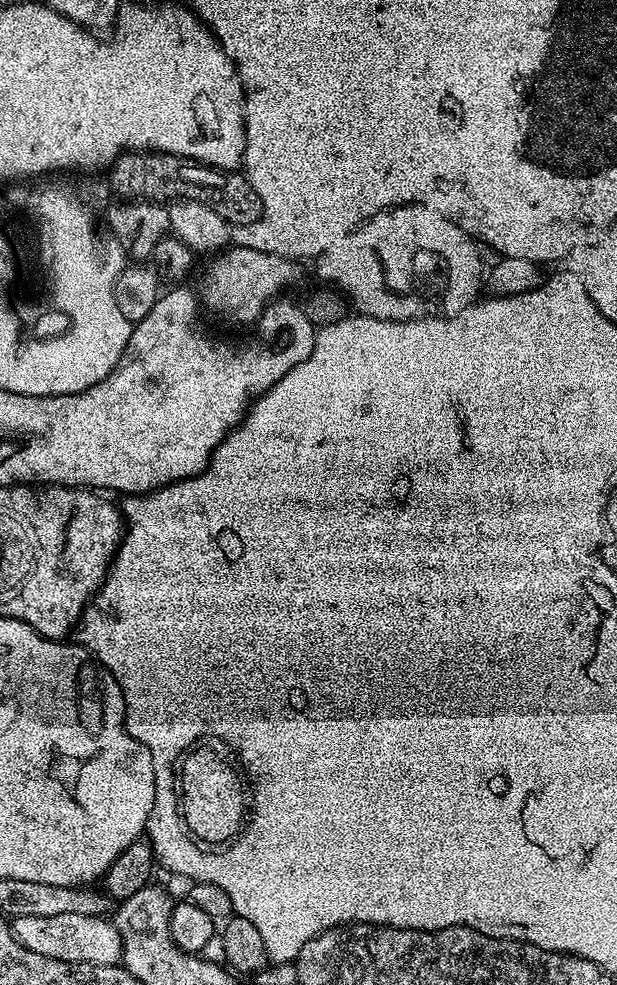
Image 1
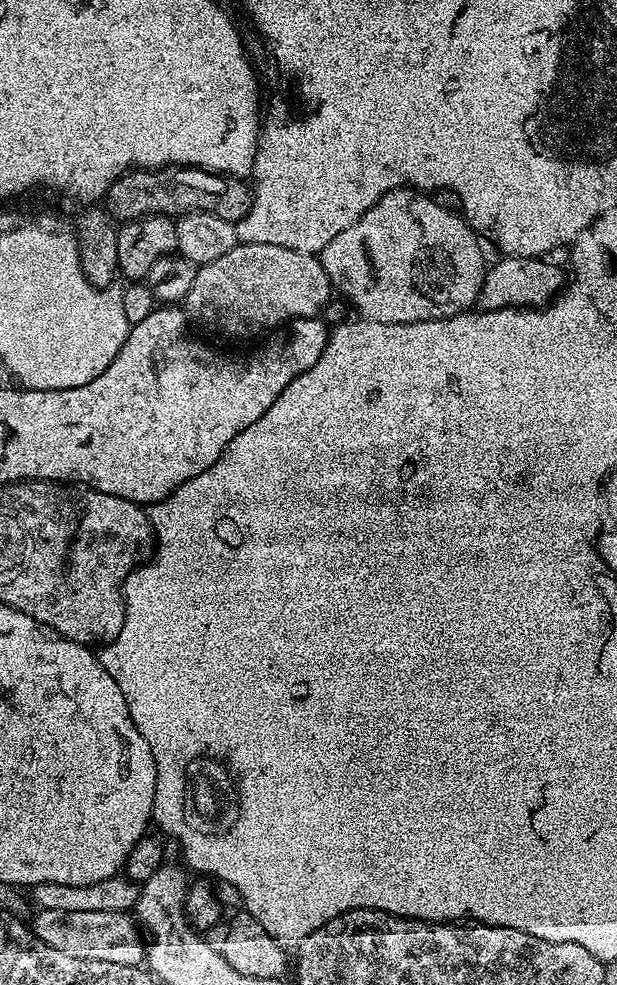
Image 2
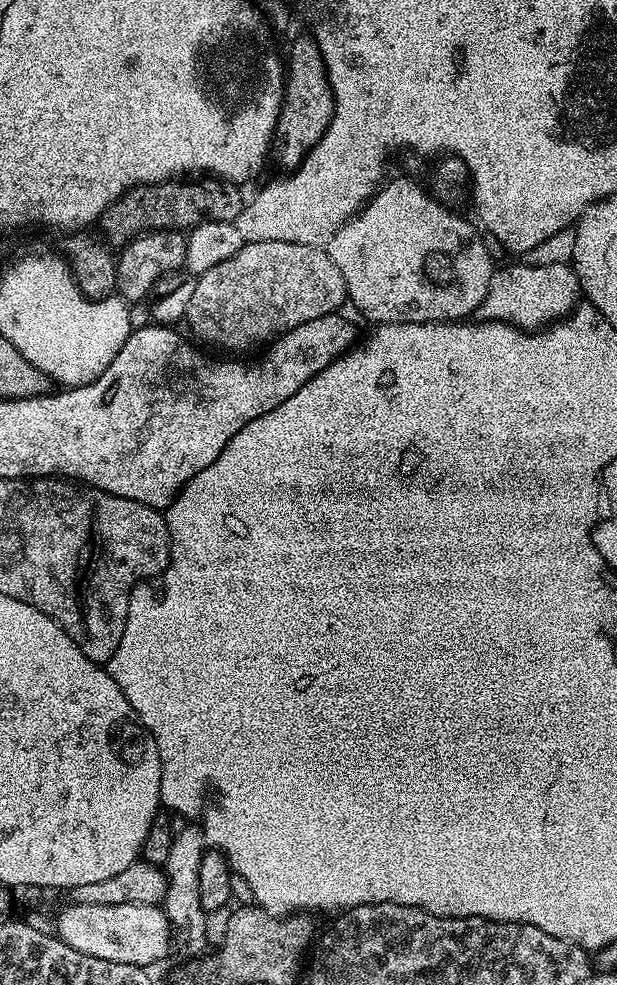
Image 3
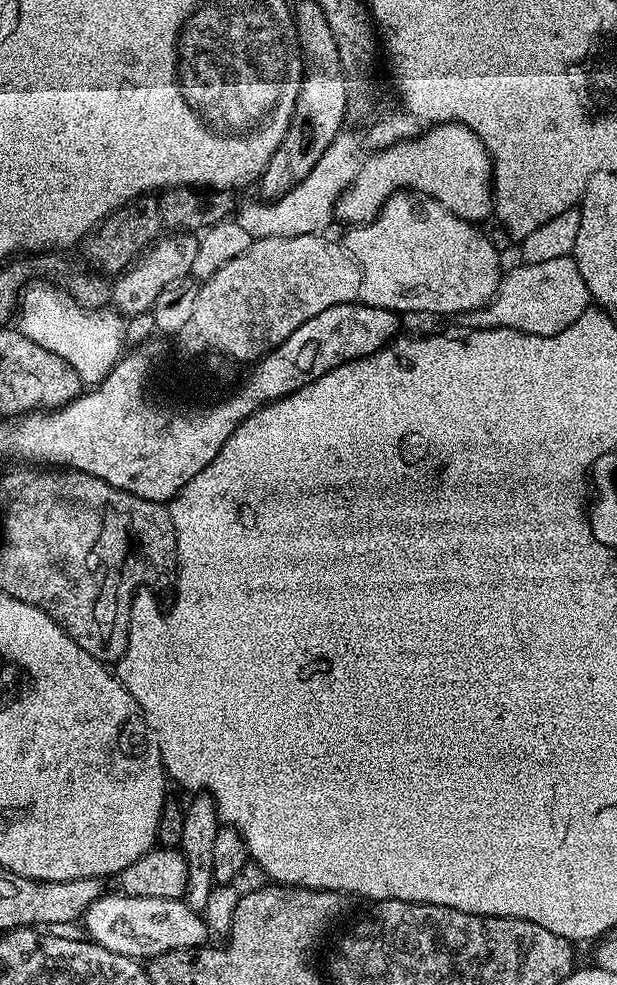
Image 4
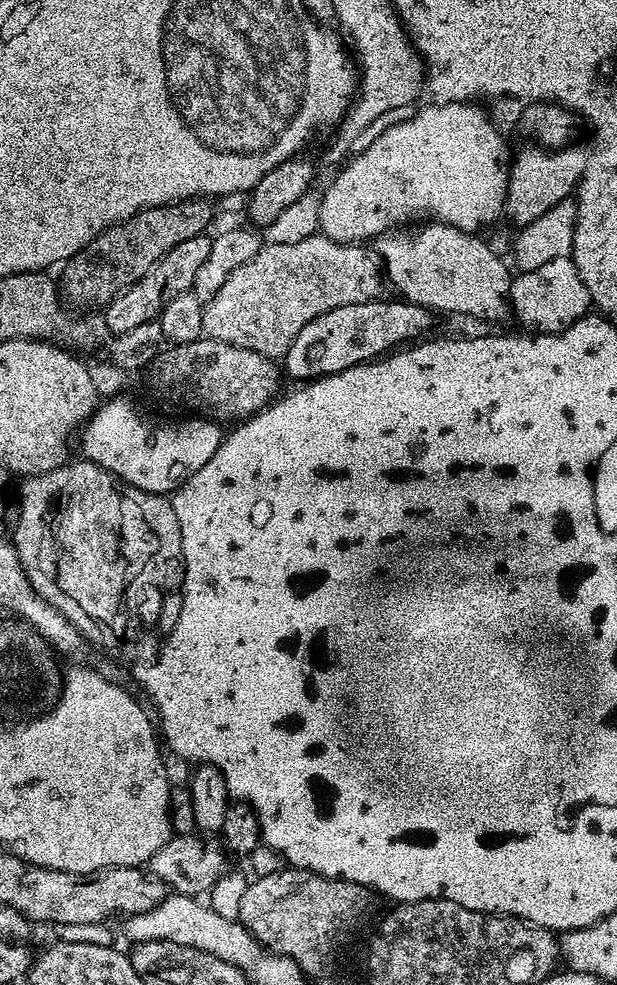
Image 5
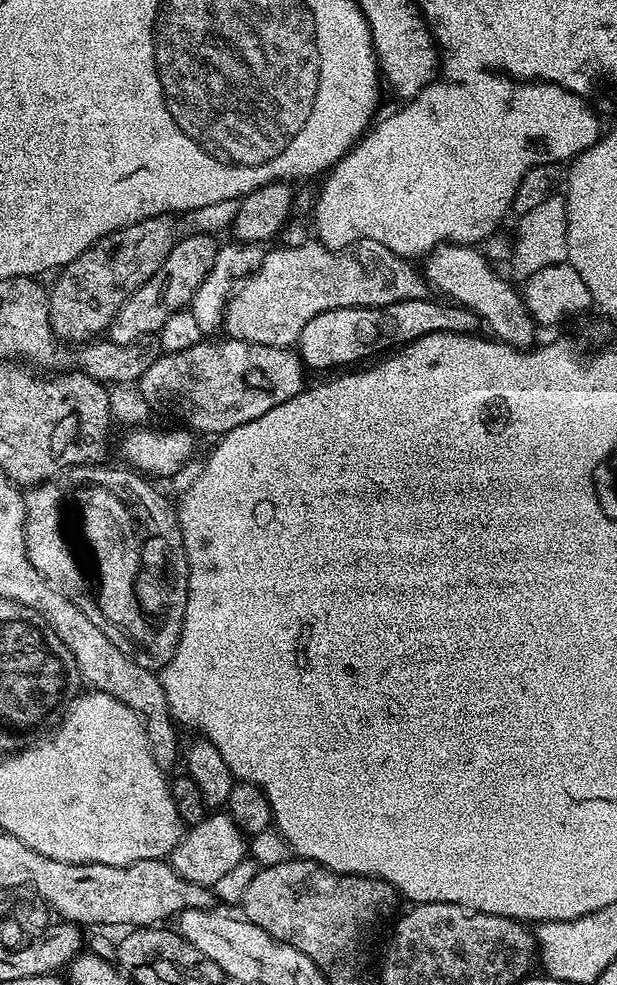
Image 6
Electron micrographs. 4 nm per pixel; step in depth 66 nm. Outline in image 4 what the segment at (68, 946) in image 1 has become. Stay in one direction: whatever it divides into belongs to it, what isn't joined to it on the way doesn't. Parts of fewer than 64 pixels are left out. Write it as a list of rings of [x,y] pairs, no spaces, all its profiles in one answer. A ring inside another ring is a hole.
[[[102,894],[84,911],[82,927],[93,944],[141,962],[170,950],[199,948],[207,941],[204,939],[210,936],[203,915],[198,914],[197,909],[183,899],[163,900],[123,894]]]

